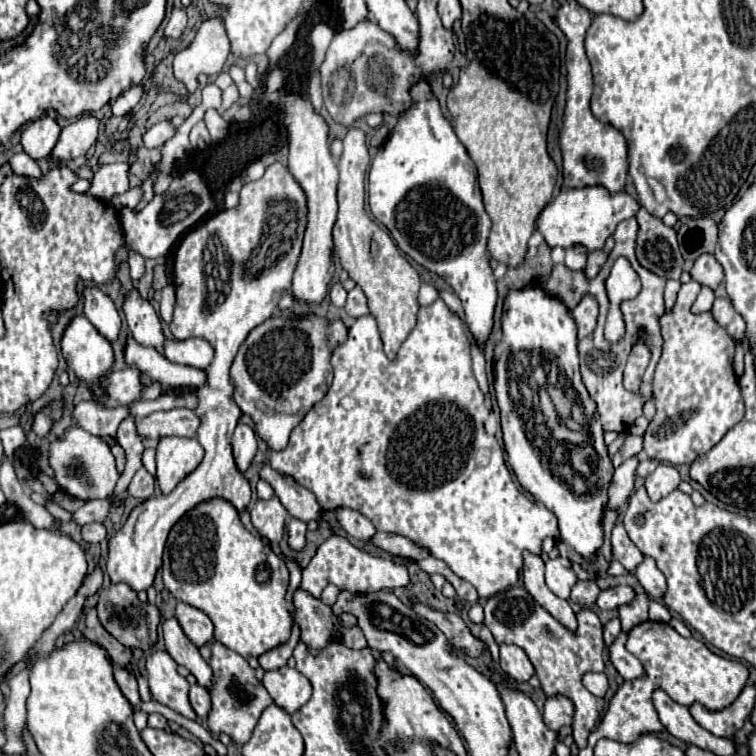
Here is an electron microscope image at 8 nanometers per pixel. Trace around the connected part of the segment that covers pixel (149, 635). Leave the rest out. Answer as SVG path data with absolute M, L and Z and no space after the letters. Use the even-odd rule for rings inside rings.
M119 582L119 584L111 584L109 588L101 590L101 594L99 594L99 622L123 646L151 650L157 644L157 628L161 624L161 610L151 602L143 604L131 586L127 586L125 582Z

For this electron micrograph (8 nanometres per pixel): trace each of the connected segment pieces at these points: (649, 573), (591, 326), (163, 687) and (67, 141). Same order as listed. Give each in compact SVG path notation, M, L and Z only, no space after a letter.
M645 558L637 570L635 570L635 576L639 580L639 584L645 588L645 592L655 598L655 600L661 600L665 590L667 590L667 580L665 576L661 574L661 570L657 570L655 562L651 558Z
M585 294L581 298L581 302L573 308L571 314L579 326L579 338L585 338L595 330L597 312L599 312L599 304L597 304L595 296L591 296L591 294Z
M153 652L147 658L147 678L151 696L157 702L169 706L185 718L197 718L187 698L189 682L177 674L177 664L167 652Z
M81 116L61 130L55 148L49 154L53 164L63 164L67 160L83 156L97 140L99 120L93 116Z

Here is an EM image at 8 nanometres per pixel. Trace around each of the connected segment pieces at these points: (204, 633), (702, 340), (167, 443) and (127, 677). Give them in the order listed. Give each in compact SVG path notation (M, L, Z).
M177 602L175 618L179 620L179 624L181 624L183 632L187 634L187 638L189 638L197 648L213 642L213 630L215 630L215 628L213 628L211 618L209 618L205 612L201 612L201 610L185 604L185 602Z
M693 280L689 284L683 284L673 310L665 310L665 314L659 318L663 350L653 376L653 402L657 406L657 412L643 436L643 450L649 458L665 460L671 464L693 464L699 456L707 454L745 414L739 390L739 378L735 376L733 370L733 356L737 344L725 332L725 328L717 324L711 312L701 314L691 312L691 306L699 290L701 286Z
M161 438L157 446L157 484L163 494L171 494L203 460L203 448L193 438Z
M115 668L115 680L117 680L117 684L119 684L123 696L131 702L131 706L133 706L135 710L139 710L139 706L141 706L141 696L139 696L139 690L137 690L137 680L135 680L135 676L133 676L129 670L125 670L125 668Z

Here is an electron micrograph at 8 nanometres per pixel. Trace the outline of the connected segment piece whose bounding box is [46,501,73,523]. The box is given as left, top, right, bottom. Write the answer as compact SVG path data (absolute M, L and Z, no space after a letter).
M48 501L48 503L46 504L46 508L60 522L68 523L72 521L73 513L64 510L54 502Z

